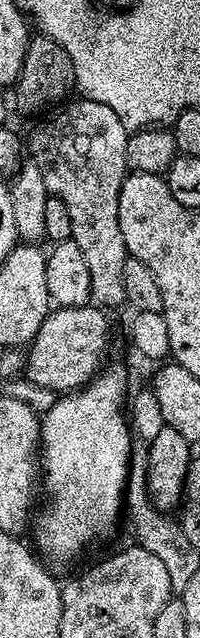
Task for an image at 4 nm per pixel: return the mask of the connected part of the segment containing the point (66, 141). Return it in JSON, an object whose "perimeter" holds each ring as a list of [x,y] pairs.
{"perimeter":[[[76,98],[73,104],[65,103],[59,110],[53,111],[49,120],[44,120],[29,136],[26,136],[26,152],[31,163],[38,166],[42,179],[46,182],[49,196],[56,196],[66,202],[70,214],[72,240],[78,242],[78,250],[86,257],[86,267],[90,270],[91,303],[105,310],[113,310],[125,303],[122,290],[122,270],[128,261],[126,238],[122,238],[122,226],[118,226],[118,198],[122,182],[130,169],[126,162],[126,142],[130,135],[127,128],[118,122],[118,114],[102,102]]]}

